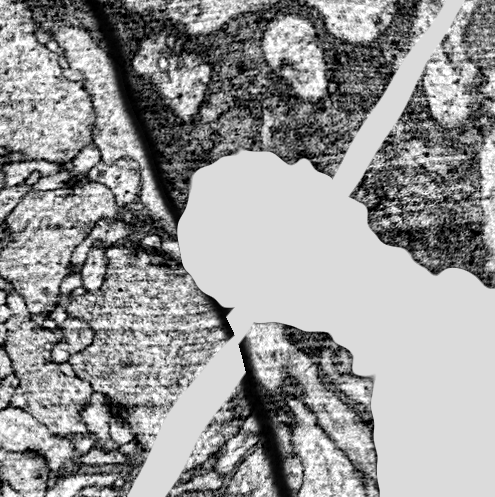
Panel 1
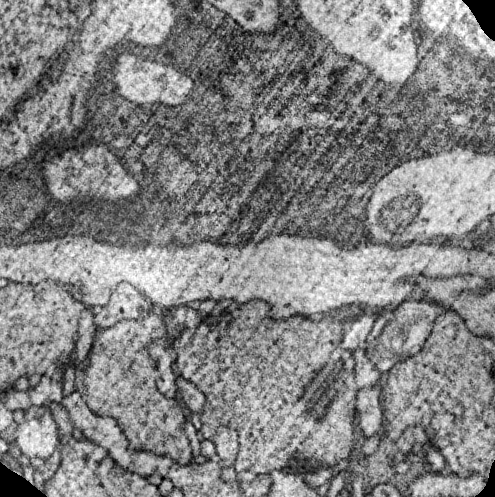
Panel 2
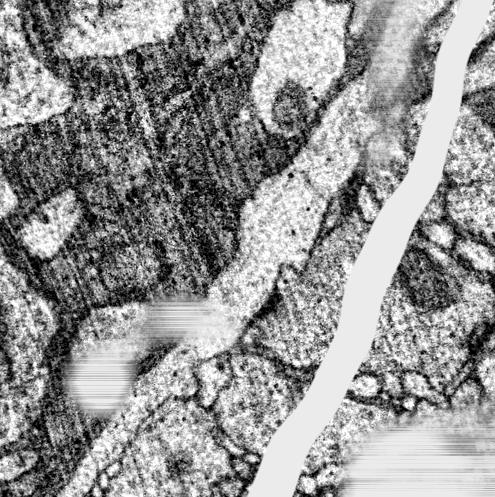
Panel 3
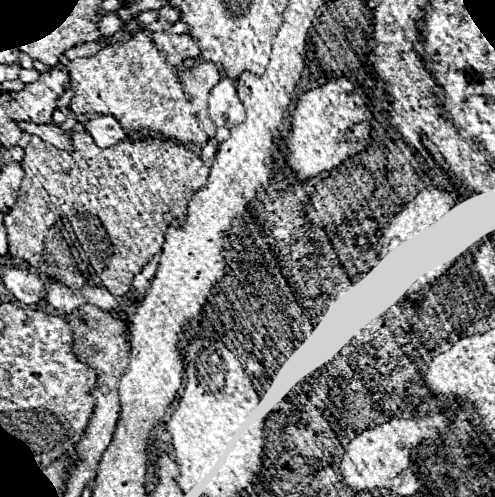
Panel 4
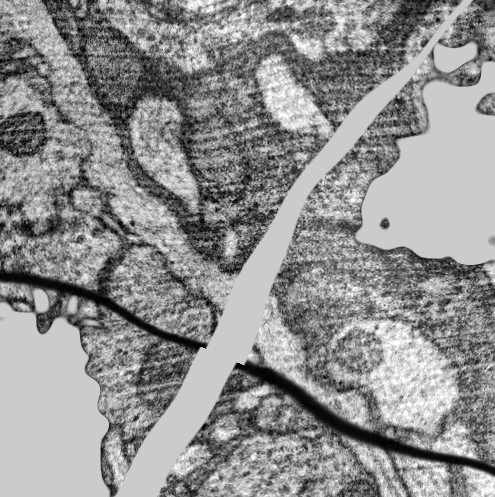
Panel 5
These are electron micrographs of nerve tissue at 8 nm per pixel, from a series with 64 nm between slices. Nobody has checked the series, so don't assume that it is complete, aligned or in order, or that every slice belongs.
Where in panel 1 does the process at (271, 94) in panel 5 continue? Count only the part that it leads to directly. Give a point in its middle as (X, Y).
(292, 48)

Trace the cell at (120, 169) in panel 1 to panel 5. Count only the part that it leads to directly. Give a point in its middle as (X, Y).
(88, 199)

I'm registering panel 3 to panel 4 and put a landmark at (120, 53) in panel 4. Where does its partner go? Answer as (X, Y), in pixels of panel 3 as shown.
(335, 457)

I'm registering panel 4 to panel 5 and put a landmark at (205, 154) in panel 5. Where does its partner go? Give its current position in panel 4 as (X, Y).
(334, 183)

